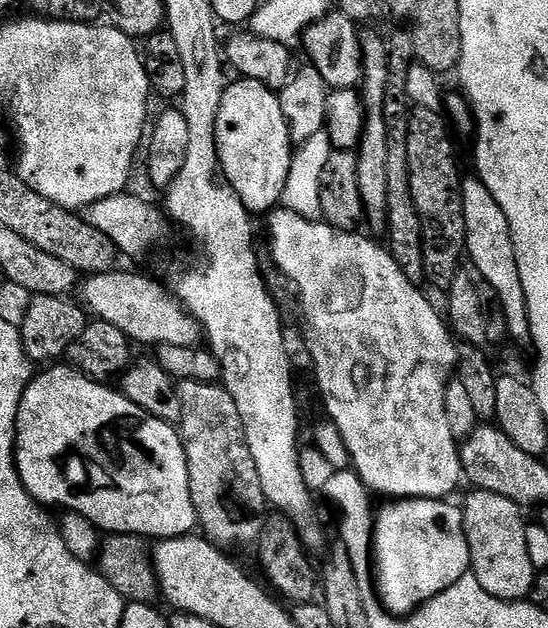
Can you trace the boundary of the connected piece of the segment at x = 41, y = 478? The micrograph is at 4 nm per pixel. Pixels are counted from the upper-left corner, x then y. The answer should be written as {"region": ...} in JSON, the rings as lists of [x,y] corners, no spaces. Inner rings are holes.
{"region":[[[52,365],[33,378],[32,383],[22,393],[22,401],[18,405],[16,418],[16,468],[20,474],[22,485],[30,493],[30,497],[45,508],[64,507],[65,512],[73,511],[86,517],[101,532],[108,535],[138,535],[148,541],[162,539],[178,539],[181,535],[191,535],[197,530],[198,520],[194,501],[190,497],[190,477],[186,465],[186,453],[180,440],[179,430],[173,424],[162,421],[158,417],[146,414],[134,401],[130,401],[119,390],[111,391],[111,386],[97,383],[71,366]]]}

